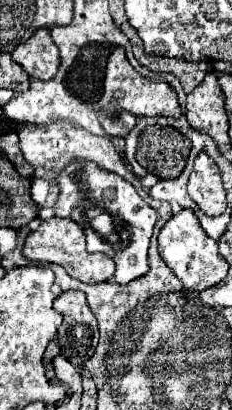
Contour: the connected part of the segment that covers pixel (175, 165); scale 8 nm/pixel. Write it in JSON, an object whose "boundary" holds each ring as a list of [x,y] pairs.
{"boundary":[[[148,126],[138,136],[136,160],[158,178],[178,178],[186,166],[190,140],[170,126]]]}

